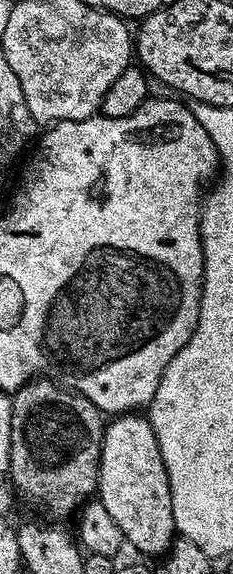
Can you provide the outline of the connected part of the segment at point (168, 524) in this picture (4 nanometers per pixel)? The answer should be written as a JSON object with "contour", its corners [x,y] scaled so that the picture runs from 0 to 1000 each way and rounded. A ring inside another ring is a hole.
{"contour":[[[511,721],[489,726],[494,732],[455,740],[442,747],[442,768],[425,779],[425,848],[416,852],[416,871],[442,878],[446,887],[468,892],[468,899],[485,902],[485,909],[515,920],[524,939],[567,948],[597,962],[618,962],[631,969],[665,969],[682,972],[712,963],[717,956],[734,953],[734,943],[755,939],[760,929],[751,923],[751,904],[742,902],[742,875],[734,873],[734,848],[725,847],[725,833],[708,819],[708,805],[691,798],[691,784],[674,763],[657,756],[657,742],[644,730],[614,721]]]}

